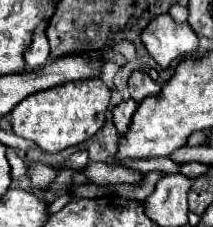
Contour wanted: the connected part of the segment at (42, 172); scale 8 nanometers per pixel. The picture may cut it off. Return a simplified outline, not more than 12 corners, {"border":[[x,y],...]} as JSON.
{"border":[[42,163],[30,165],[28,175],[34,187],[46,189],[58,169]]}

